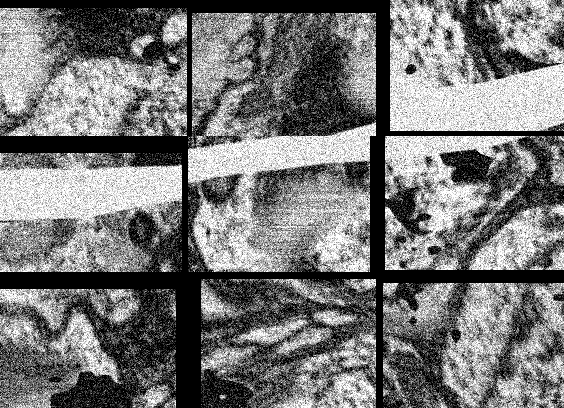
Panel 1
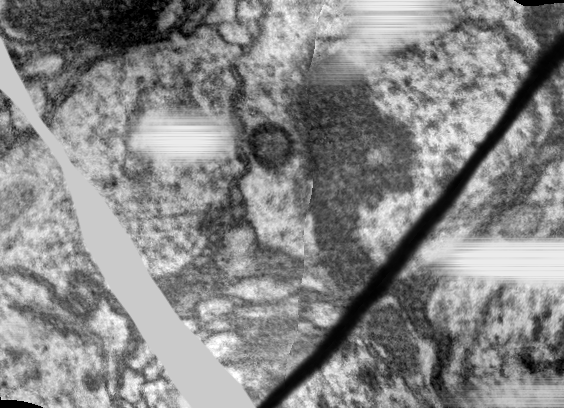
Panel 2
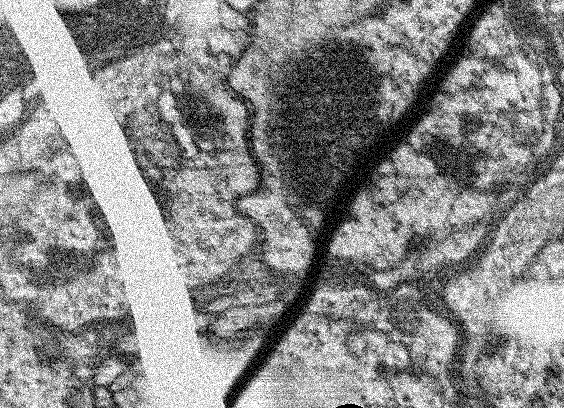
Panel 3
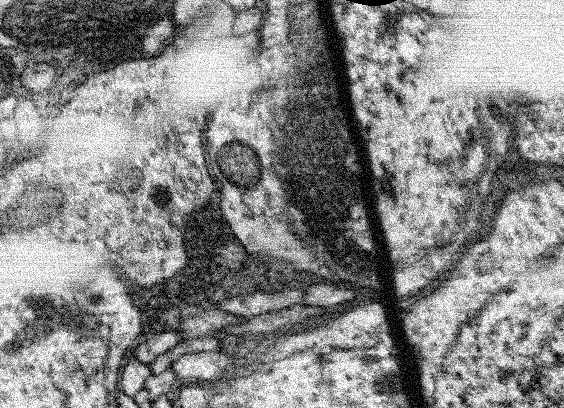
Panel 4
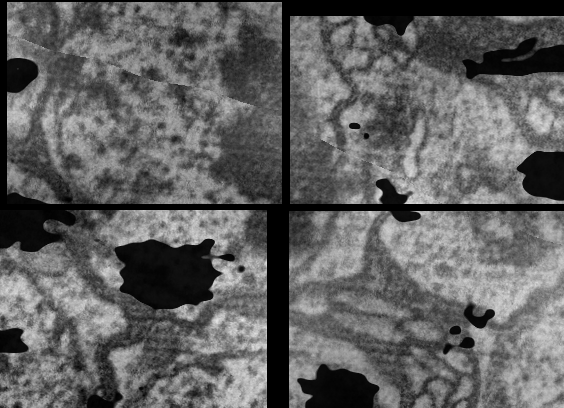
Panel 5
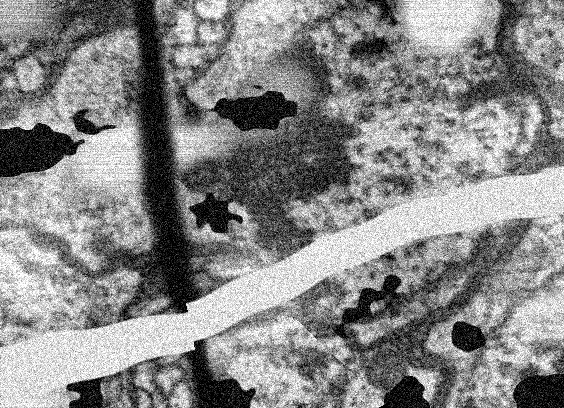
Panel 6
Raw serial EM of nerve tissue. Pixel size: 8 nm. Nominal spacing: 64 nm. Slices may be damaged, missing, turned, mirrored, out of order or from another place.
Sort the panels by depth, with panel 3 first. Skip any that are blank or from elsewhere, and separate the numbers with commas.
3, 5, 6, 2, 4, 1

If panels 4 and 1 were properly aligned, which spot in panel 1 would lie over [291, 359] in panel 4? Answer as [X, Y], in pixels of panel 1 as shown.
[306, 376]

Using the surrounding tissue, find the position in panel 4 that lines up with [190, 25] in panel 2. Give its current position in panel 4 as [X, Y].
[181, 40]

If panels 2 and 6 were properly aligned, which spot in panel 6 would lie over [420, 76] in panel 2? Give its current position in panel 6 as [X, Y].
[380, 71]

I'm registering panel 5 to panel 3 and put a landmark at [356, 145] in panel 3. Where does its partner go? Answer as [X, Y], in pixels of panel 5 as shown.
[275, 142]

